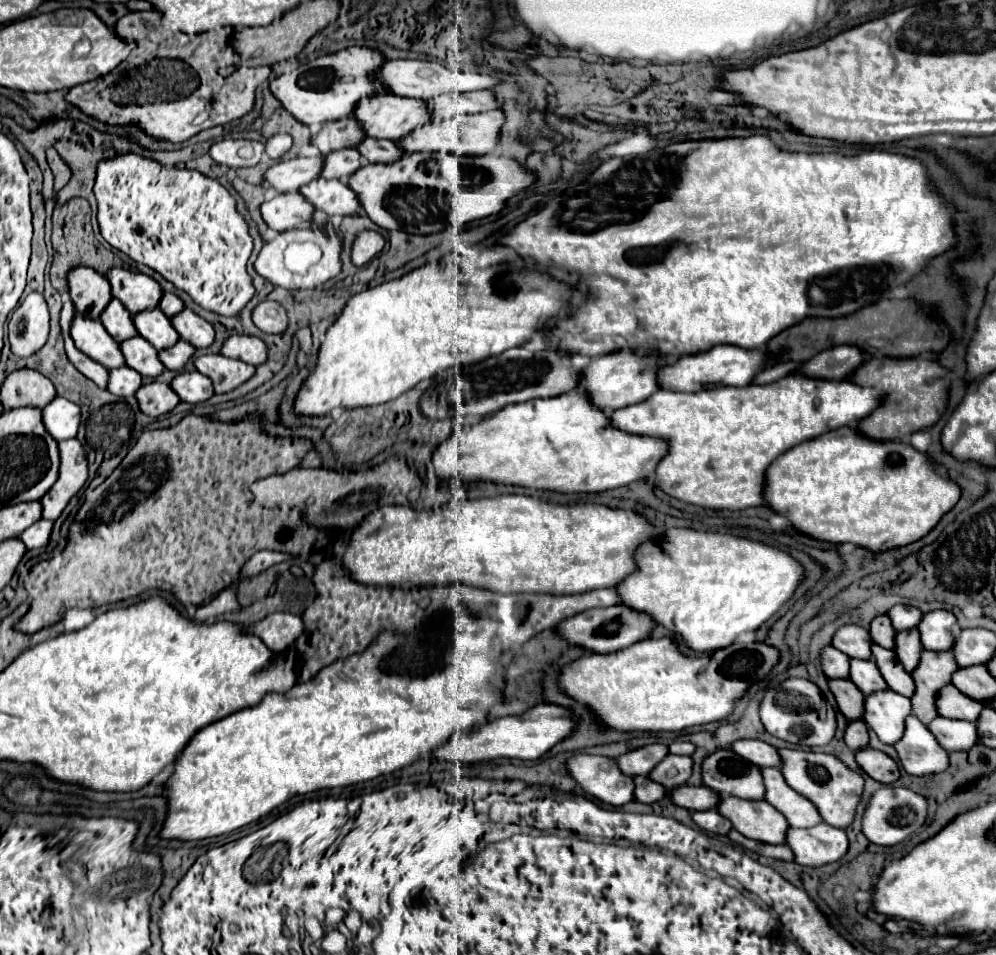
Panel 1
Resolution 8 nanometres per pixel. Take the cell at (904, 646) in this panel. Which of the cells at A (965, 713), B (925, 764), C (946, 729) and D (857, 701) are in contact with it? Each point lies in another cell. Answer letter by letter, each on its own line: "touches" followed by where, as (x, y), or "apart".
A: apart
B: apart
C: apart
D: apart

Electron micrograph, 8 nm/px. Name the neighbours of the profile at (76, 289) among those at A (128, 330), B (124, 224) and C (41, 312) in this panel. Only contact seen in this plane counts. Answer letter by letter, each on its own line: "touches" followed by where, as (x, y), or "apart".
A: touches (105, 307)
B: apart
C: apart

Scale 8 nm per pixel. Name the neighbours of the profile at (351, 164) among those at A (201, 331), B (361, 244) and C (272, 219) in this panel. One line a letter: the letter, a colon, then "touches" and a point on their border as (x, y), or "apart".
A: apart
B: apart
C: apart

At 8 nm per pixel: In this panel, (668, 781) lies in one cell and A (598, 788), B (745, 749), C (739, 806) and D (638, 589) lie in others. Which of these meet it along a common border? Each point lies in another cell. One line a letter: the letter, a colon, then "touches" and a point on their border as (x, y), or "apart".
A: apart
B: apart
C: apart
D: apart

